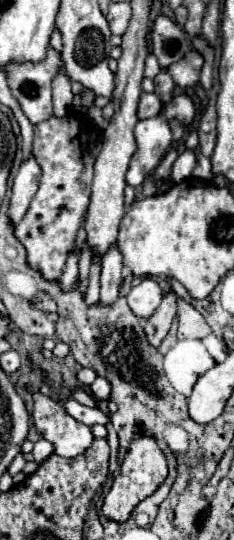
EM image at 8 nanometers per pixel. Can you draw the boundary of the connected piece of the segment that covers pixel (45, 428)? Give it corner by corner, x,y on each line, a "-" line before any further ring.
36,391
34,395
34,423
36,429
48,439
56,455
60,457
76,457
84,453
92,441
92,429
84,423
78,423
74,417
66,413
52,397

